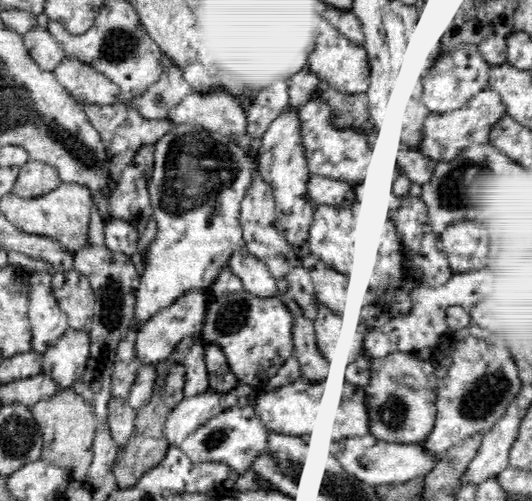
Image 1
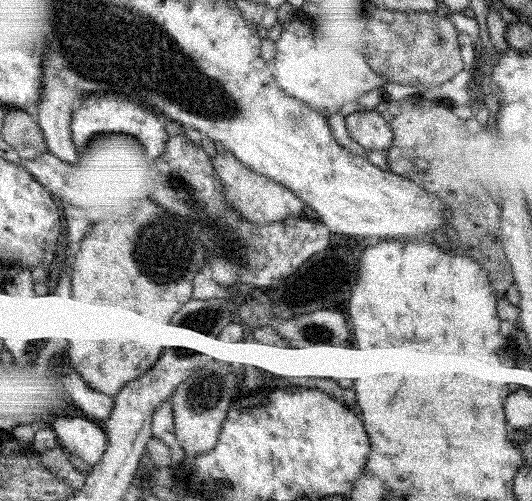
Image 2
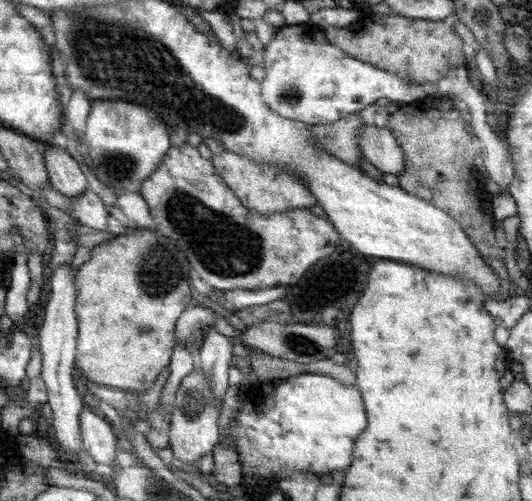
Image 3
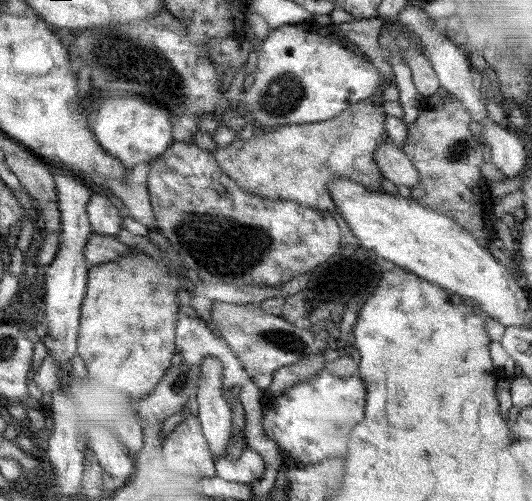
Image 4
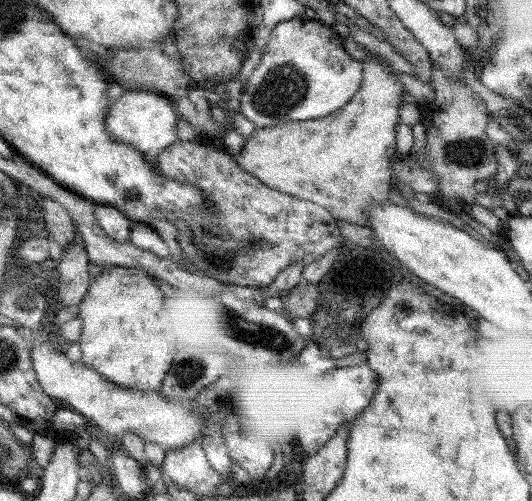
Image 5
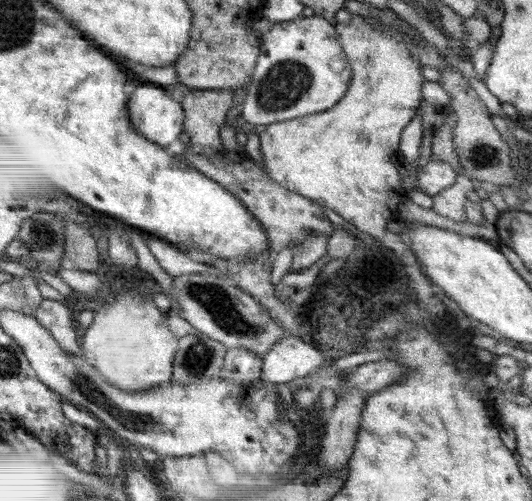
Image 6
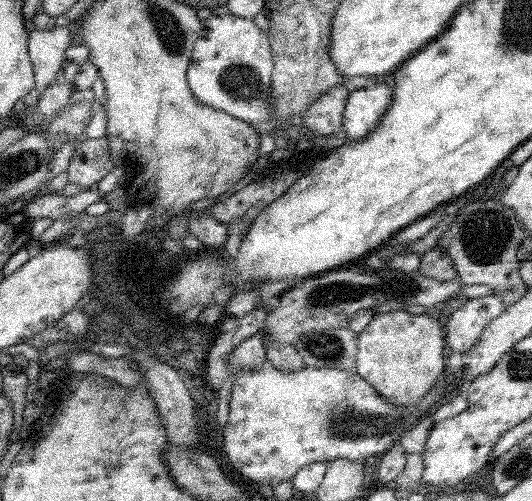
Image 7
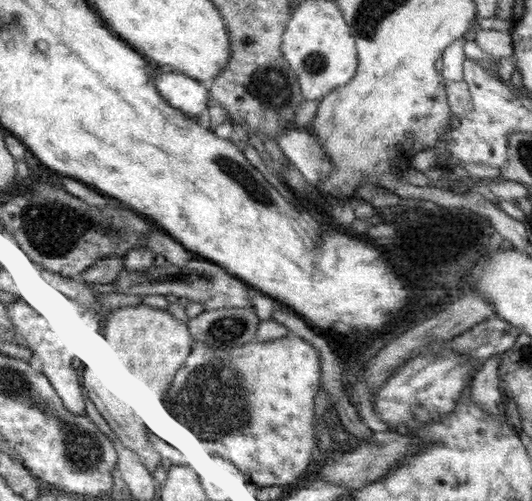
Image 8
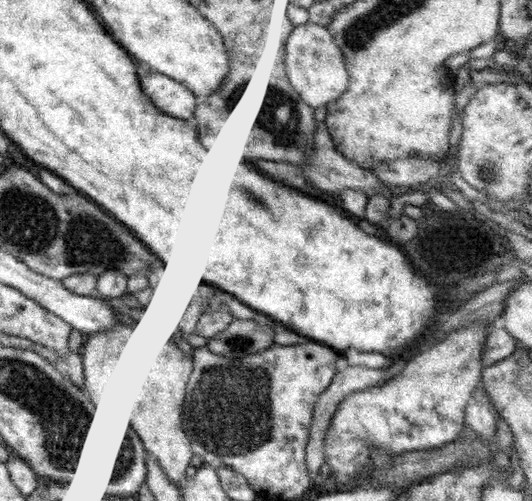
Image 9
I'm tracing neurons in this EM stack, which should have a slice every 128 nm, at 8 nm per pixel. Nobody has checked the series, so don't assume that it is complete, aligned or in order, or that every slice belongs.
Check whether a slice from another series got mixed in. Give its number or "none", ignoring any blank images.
1

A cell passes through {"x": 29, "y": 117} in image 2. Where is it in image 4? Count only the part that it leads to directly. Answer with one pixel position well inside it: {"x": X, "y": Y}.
{"x": 37, "y": 182}

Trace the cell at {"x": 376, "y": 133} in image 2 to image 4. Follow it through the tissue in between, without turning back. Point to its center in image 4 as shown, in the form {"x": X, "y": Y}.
{"x": 394, "y": 165}

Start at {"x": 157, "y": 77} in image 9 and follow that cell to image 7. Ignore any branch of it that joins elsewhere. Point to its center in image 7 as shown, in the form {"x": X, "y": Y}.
{"x": 363, "y": 108}

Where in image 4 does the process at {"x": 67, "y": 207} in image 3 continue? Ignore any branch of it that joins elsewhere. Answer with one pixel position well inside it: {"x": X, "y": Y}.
{"x": 104, "y": 217}

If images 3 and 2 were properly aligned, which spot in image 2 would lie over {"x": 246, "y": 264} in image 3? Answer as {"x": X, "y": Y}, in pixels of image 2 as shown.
{"x": 247, "y": 259}

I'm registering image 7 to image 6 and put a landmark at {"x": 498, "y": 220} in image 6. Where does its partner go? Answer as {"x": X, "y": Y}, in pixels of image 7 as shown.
{"x": 33, "y": 220}

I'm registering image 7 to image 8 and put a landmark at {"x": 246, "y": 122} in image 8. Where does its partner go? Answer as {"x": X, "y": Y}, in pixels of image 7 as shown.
{"x": 296, "y": 134}

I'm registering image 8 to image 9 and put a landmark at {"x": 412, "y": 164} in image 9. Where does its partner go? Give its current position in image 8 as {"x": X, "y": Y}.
{"x": 408, "y": 149}

